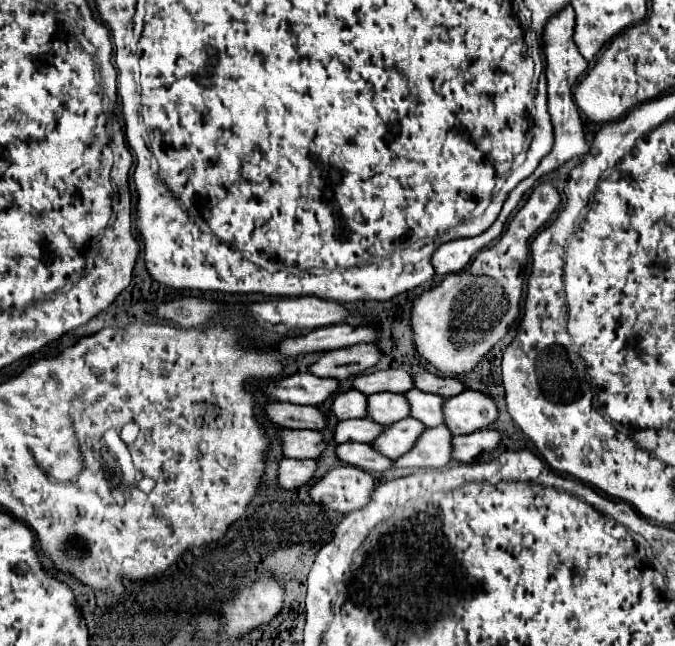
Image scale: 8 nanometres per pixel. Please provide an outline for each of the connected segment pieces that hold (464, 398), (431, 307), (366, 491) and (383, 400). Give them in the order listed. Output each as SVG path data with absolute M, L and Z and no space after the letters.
M461 391L443 401L443 425L453 435L485 429L497 419L495 401L479 391Z
M541 183L533 189L527 203L517 211L507 231L487 249L479 251L461 273L445 275L435 287L417 295L411 309L411 331L415 351L427 359L441 375L445 377L463 377L469 371L477 369L481 359L493 351L493 347L509 333L513 323L519 324L523 311L520 303L523 295L523 270L528 263L529 241L535 233L553 217L561 205L561 195L549 183Z
M339 465L331 469L323 479L319 479L309 495L315 503L339 511L351 513L369 503L373 491L373 477L361 469Z
M375 393L367 397L367 419L379 425L391 425L409 417L407 399L401 393Z

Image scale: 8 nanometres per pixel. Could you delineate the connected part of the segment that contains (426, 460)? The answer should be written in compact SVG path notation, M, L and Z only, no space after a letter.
M443 425L427 427L413 449L393 461L393 467L431 467L439 469L451 461L451 433Z

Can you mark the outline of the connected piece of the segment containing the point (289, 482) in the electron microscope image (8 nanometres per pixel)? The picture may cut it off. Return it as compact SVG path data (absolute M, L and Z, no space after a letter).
M281 459L277 469L277 483L283 489L295 489L305 485L313 473L317 463L313 459Z

